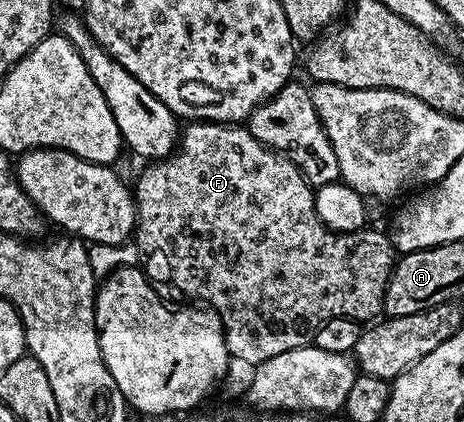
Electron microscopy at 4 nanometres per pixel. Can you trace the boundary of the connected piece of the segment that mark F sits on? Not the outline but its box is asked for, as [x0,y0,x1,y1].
[132,121,396,367]

